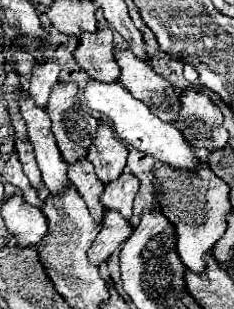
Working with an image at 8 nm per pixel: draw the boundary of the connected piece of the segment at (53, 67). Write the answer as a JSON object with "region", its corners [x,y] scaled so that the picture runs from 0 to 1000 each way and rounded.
{"region":[[[192,188],[184,201],[158,201],[141,214],[124,298],[167,343],[192,343],[218,285],[244,272],[244,246],[252,246],[252,207],[235,188]]]}

